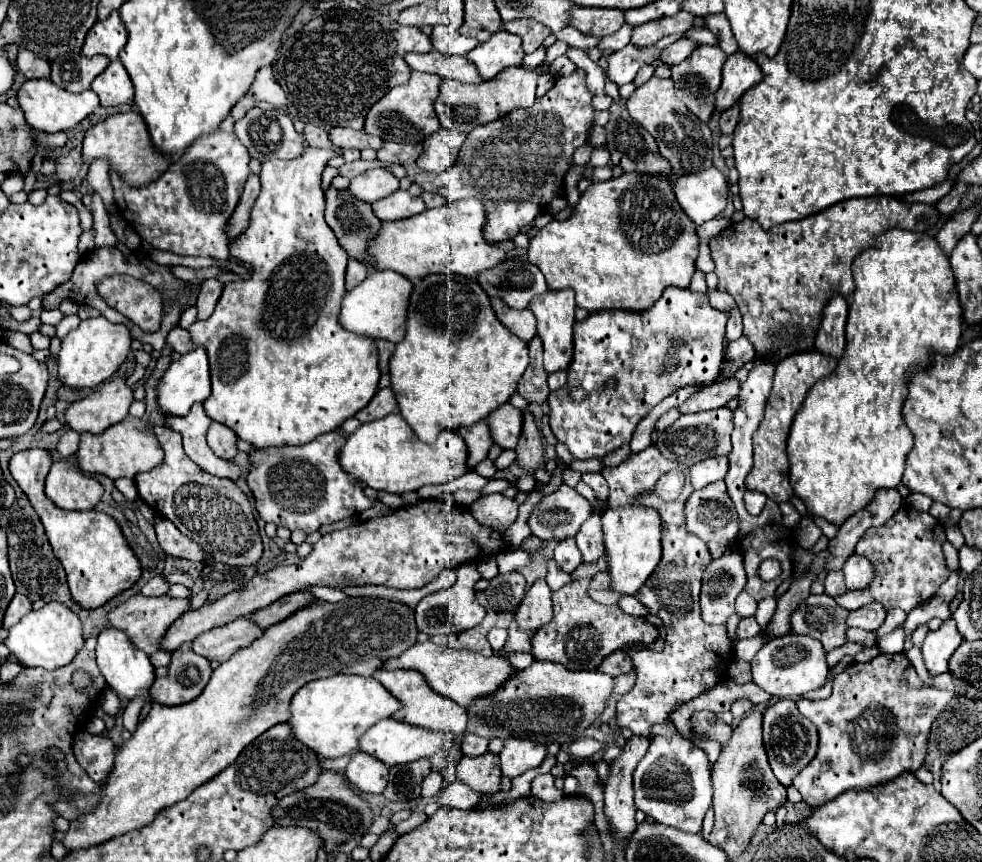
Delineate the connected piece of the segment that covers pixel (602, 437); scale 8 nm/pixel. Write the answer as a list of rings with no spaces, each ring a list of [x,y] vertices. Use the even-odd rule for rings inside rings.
[[[666,290],[658,300],[658,306],[650,308],[650,314],[590,314],[586,320],[574,326],[574,362],[570,364],[568,382],[560,390],[550,392],[550,428],[558,442],[566,444],[576,460],[604,458],[608,452],[628,444],[636,424],[650,412],[660,400],[684,386],[710,386],[716,382],[722,368],[724,326],[728,312],[710,306],[708,296],[702,292]],[[608,380],[616,380],[614,388],[608,388]],[[574,388],[582,388],[588,396],[576,402],[570,394]]]

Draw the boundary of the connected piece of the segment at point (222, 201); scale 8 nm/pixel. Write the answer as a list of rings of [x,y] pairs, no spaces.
[[[228,116],[214,134],[198,138],[158,180],[142,188],[120,184],[120,178],[110,170],[115,203],[128,224],[154,248],[180,256],[214,256],[226,260],[231,256],[226,226],[250,174],[248,162],[250,154],[234,136],[234,118]]]

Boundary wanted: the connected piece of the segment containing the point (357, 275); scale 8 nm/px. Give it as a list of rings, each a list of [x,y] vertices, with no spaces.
[[[352,258],[348,260],[348,270],[346,270],[346,290],[352,290],[356,284],[360,284],[368,276],[366,266],[362,262],[354,262]]]

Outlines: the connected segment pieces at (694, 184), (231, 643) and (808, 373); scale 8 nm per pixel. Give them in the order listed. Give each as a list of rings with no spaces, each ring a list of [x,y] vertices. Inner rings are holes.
[[[714,166],[698,174],[686,174],[676,178],[672,188],[678,204],[694,224],[704,224],[716,218],[726,208],[726,176]]]
[[[244,614],[228,624],[196,636],[192,650],[210,662],[226,662],[236,650],[250,646],[262,634],[264,628],[252,620],[252,614]]]
[[[806,350],[806,352],[792,354],[790,358],[782,358],[776,364],[776,374],[774,374],[772,390],[770,390],[770,396],[768,396],[768,402],[766,402],[764,420],[758,426],[758,430],[754,432],[754,438],[752,438],[752,442],[754,442],[754,468],[746,478],[748,490],[762,492],[778,504],[786,502],[792,496],[790,482],[788,482],[788,458],[786,458],[788,430],[790,430],[792,418],[794,418],[798,406],[802,404],[806,392],[814,386],[816,380],[834,372],[836,362],[838,362],[836,358],[826,358],[818,350]]]

